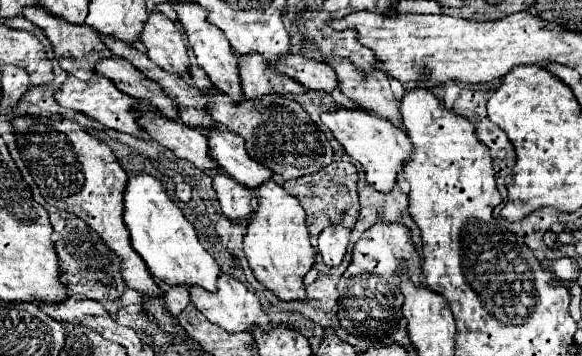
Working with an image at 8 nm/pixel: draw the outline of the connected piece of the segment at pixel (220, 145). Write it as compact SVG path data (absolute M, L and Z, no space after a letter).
M227 128L221 130L203 130L209 140L209 148L217 164L223 166L223 170L233 176L239 184L245 184L245 188L259 188L265 180L271 180L275 176L273 170L265 168L263 164L249 158L245 152L245 144L241 136L229 132Z

